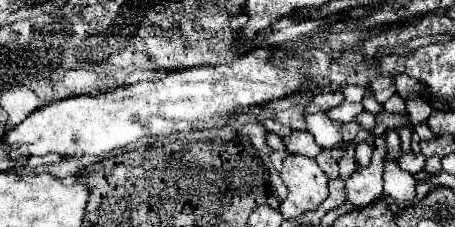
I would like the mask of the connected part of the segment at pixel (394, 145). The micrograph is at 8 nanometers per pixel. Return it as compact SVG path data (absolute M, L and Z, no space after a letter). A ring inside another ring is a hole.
M387 131L387 133L385 133L385 139L387 139L387 153L391 153L391 155L401 155L399 134L395 131Z

